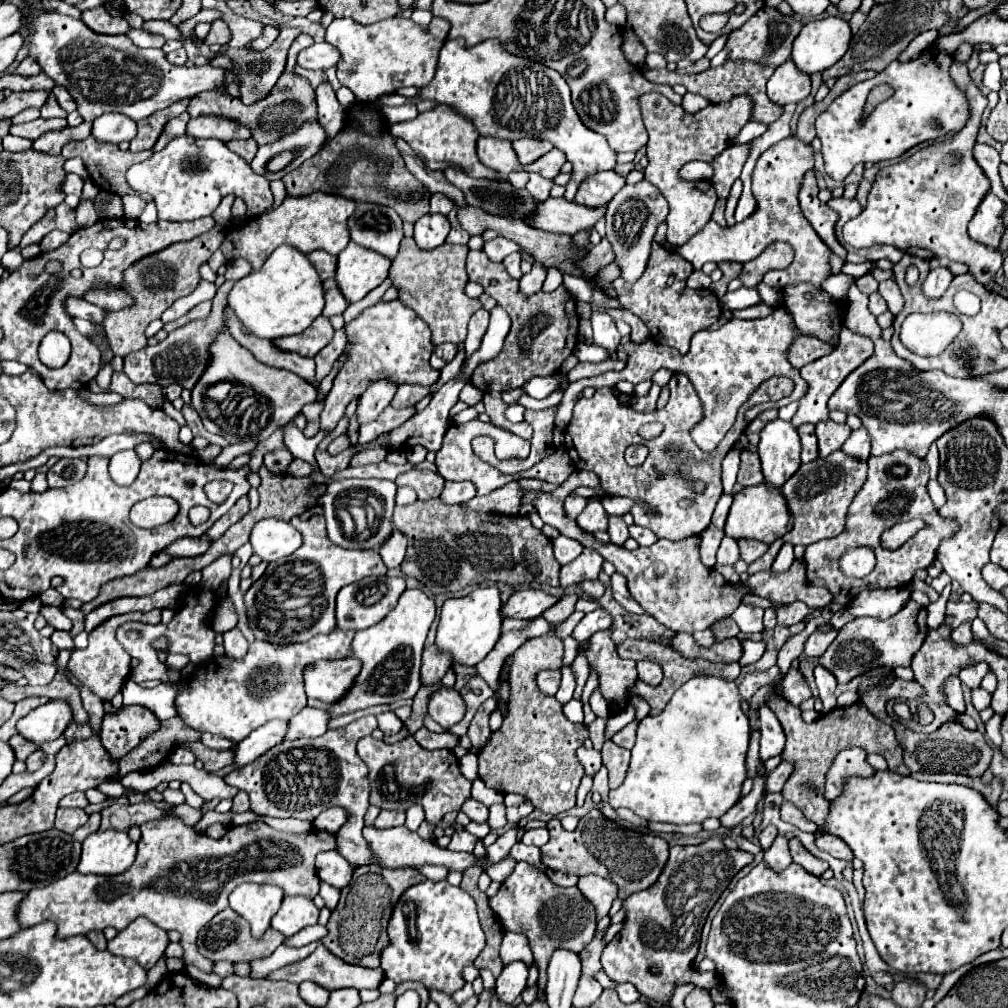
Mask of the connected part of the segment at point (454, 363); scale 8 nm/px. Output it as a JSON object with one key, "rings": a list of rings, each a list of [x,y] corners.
{"rings":[[[458,351],[455,358],[440,371],[439,380],[430,387],[431,393],[437,392],[437,390],[439,390],[443,384],[451,380],[451,378],[455,378],[455,376],[460,373],[464,359],[465,351]]]}

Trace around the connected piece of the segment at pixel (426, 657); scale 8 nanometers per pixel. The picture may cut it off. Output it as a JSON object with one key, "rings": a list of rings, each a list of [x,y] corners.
{"rings":[[[435,646],[425,648],[421,662],[421,684],[423,686],[439,684],[447,670],[449,670],[447,656],[439,656],[439,652],[435,652]]]}

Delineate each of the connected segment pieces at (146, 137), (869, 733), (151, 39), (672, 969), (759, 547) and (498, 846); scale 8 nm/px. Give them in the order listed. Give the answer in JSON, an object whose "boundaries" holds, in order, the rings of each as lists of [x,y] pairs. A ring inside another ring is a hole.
{"boundaries":[[[[183,98],[183,100],[179,100],[179,102],[171,104],[171,106],[167,106],[165,110],[159,110],[159,112],[151,114],[149,118],[139,120],[139,122],[137,122],[139,132],[137,132],[137,136],[131,140],[131,152],[151,150],[153,144],[157,142],[159,134],[163,132],[165,124],[167,124],[171,118],[179,116],[181,112],[185,112],[187,106],[189,106],[189,102],[191,102],[191,98]]],[[[771,698],[767,702],[767,706],[775,712],[775,716],[779,718],[785,736],[787,736],[787,744],[785,750],[781,754],[781,758],[785,762],[793,764],[793,772],[787,778],[781,796],[783,800],[795,804],[805,818],[813,820],[815,824],[823,824],[825,818],[829,816],[829,800],[823,796],[825,794],[825,776],[835,760],[835,756],[841,750],[847,750],[851,746],[859,746],[863,748],[867,754],[881,754],[891,772],[897,772],[901,776],[909,776],[909,768],[903,764],[903,750],[899,746],[899,742],[895,740],[895,732],[891,726],[887,726],[885,722],[881,722],[879,718],[875,718],[863,702],[855,702],[847,708],[833,708],[831,712],[819,716],[819,720],[807,724],[801,718],[801,710],[797,706],[787,704],[781,698]]],[[[131,28],[131,30],[127,32],[127,38],[129,38],[137,48],[161,48],[163,42],[165,42],[161,36],[149,34],[149,32],[145,32],[143,28],[141,28],[141,30]]],[[[705,842],[705,846],[699,844],[699,846],[673,846],[673,848],[669,848],[669,860],[667,860],[661,876],[659,876],[659,880],[655,882],[655,886],[647,888],[643,892],[631,894],[623,902],[623,910],[625,910],[623,928],[611,940],[611,944],[607,944],[607,948],[603,950],[603,956],[601,956],[603,970],[611,980],[635,984],[635,988],[641,992],[641,996],[645,996],[649,1000],[655,1000],[655,1002],[667,1002],[677,984],[691,982],[691,984],[695,984],[699,988],[707,988],[707,990],[717,986],[719,980],[717,980],[715,972],[693,970],[693,960],[695,960],[697,950],[699,950],[701,930],[703,930],[703,924],[707,920],[709,910],[719,900],[723,890],[729,886],[733,876],[743,866],[753,862],[753,856],[749,852],[741,852],[741,850],[727,852],[725,862],[713,862],[713,858],[717,860],[719,854],[721,854],[719,850],[709,848],[709,842]]],[[[739,540],[739,552],[741,552],[741,560],[751,564],[757,558],[761,558],[767,552],[767,544],[757,542],[757,540]]],[[[507,830],[503,836],[499,836],[495,840],[495,844],[491,844],[489,850],[487,850],[487,854],[491,856],[491,864],[495,864],[501,858],[505,858],[515,842],[517,842],[517,830]]]]}

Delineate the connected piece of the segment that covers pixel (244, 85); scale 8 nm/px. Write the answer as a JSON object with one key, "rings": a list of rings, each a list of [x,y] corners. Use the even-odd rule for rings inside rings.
{"rings":[[[283,28],[283,30],[279,32],[277,40],[275,40],[269,48],[265,48],[265,50],[255,50],[253,46],[241,46],[241,48],[231,48],[231,46],[229,46],[223,54],[233,62],[233,68],[225,70],[223,88],[219,86],[219,88],[215,88],[215,90],[221,92],[221,94],[227,94],[229,84],[233,84],[233,80],[235,80],[235,76],[237,76],[237,78],[239,78],[239,94],[241,94],[239,98],[241,98],[243,104],[253,104],[253,102],[257,102],[259,98],[263,98],[263,96],[275,86],[277,78],[281,76],[281,72],[283,72],[283,68],[285,68],[287,50],[289,50],[289,46],[291,46],[291,42],[295,40],[297,34],[299,34],[297,28]]]}

